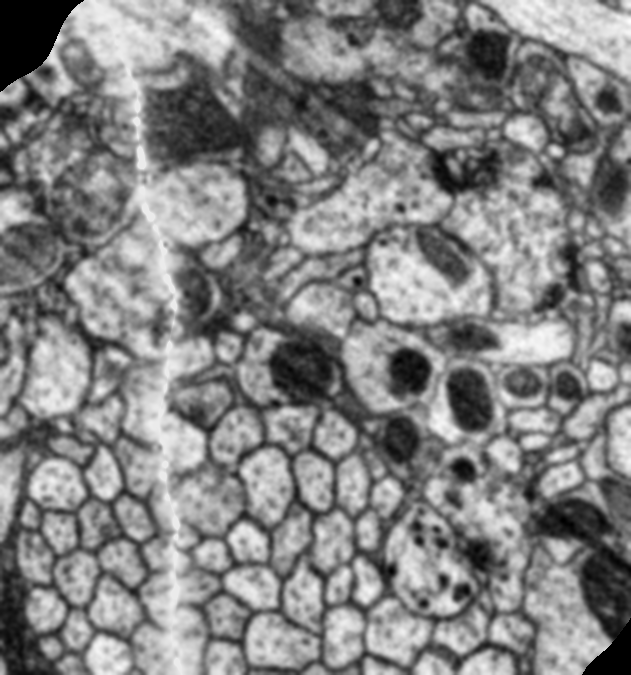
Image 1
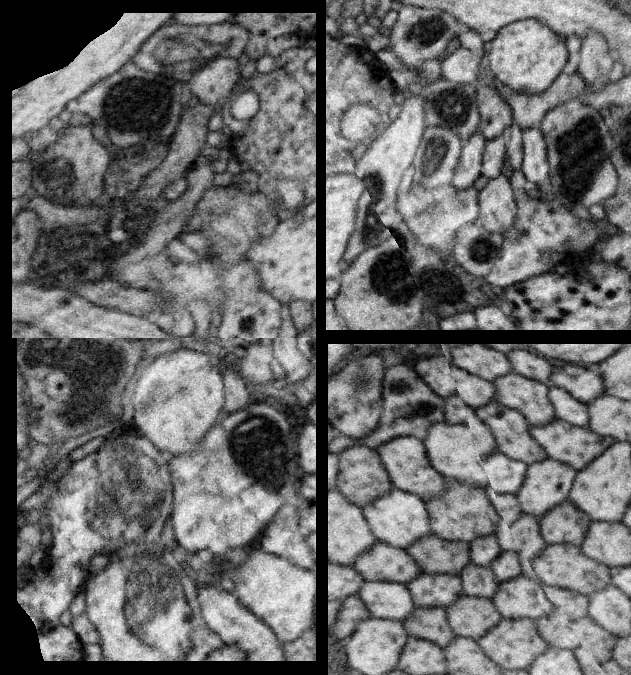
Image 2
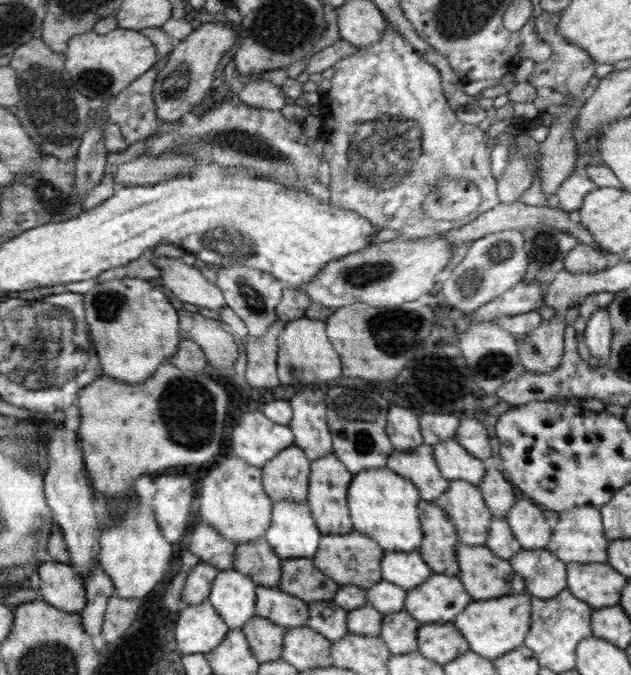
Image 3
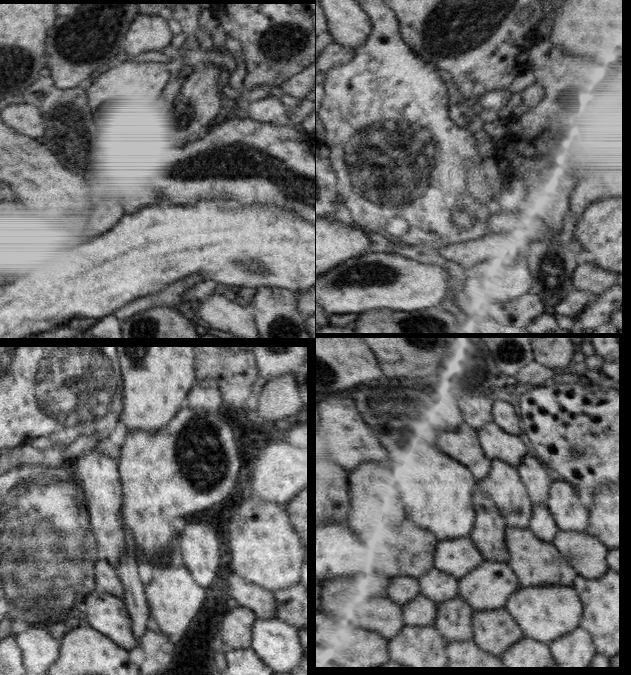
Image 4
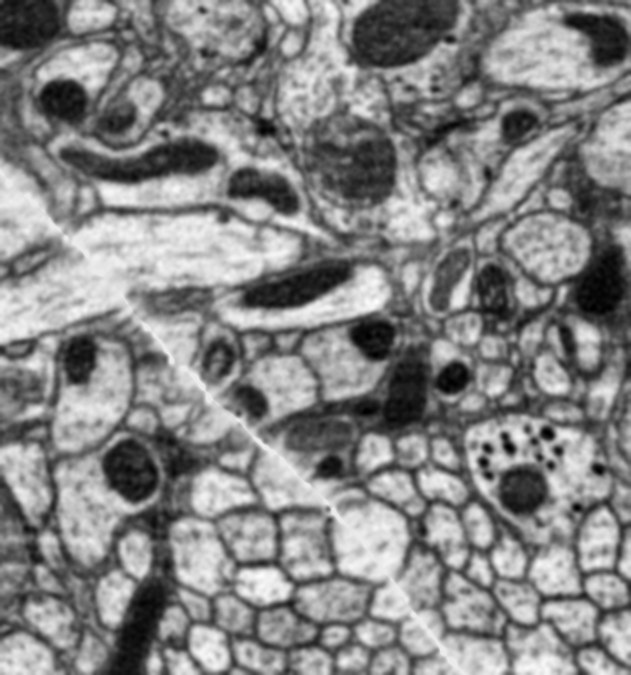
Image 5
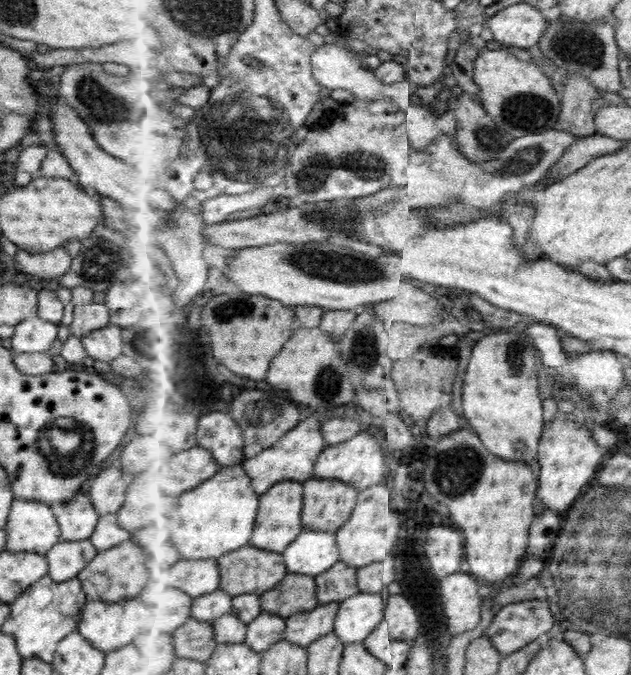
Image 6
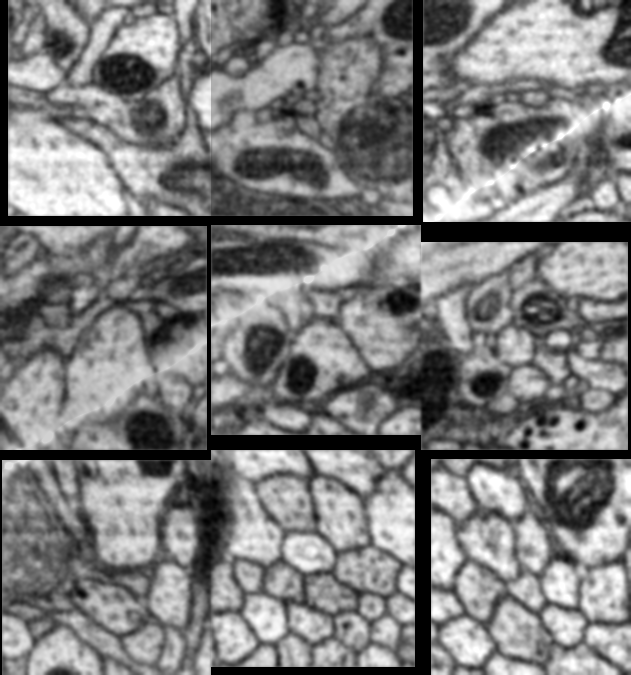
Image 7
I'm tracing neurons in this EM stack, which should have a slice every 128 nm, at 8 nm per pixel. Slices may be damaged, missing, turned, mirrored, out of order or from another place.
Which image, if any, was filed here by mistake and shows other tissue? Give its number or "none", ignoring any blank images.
none

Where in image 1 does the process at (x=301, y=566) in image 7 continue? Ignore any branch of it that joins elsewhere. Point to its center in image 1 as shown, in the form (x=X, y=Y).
(x=180, y=444)

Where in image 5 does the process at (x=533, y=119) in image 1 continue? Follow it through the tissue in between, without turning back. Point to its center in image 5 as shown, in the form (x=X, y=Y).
(x=290, y=3)

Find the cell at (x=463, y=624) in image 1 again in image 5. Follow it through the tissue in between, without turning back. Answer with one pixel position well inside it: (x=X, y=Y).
(x=598, y=551)

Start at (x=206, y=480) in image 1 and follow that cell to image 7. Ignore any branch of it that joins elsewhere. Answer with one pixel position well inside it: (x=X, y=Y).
(x=373, y=571)

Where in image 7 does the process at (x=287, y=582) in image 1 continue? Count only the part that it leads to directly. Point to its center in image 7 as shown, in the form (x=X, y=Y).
(x=518, y=632)

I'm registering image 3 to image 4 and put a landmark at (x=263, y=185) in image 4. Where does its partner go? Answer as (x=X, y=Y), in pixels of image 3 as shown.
(x=245, y=164)

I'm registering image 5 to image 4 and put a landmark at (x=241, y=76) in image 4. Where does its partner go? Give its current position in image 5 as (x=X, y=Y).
(x=194, y=66)

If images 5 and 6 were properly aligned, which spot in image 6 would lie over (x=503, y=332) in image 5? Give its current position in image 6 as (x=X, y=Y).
(x=82, y=296)

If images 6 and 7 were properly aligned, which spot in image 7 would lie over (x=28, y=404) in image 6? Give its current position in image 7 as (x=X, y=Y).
(x=604, y=444)

